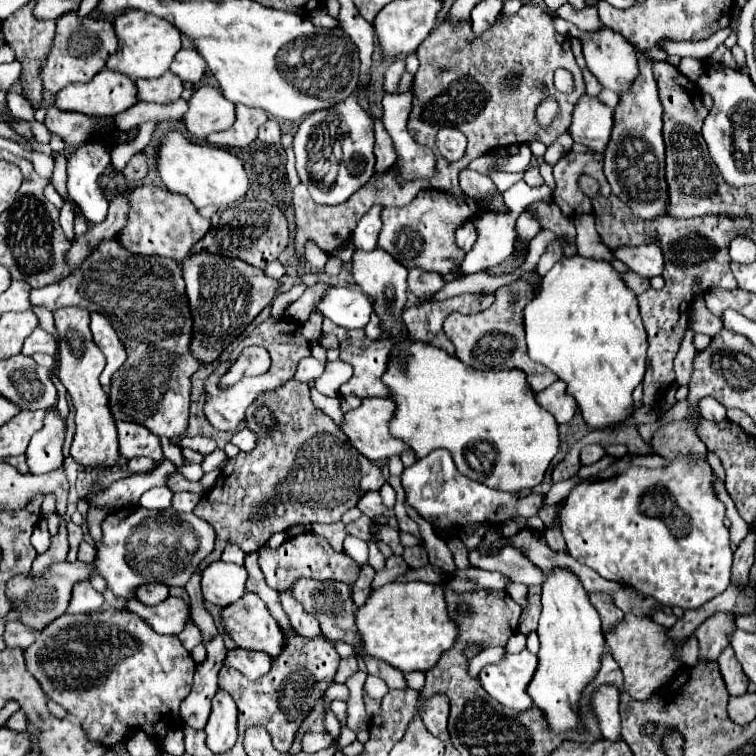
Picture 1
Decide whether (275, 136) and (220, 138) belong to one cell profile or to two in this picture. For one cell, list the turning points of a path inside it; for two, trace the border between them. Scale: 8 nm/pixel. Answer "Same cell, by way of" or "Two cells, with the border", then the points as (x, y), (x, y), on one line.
Two cells, with the border (257, 140), (259, 128), (268, 120), (269, 116)

